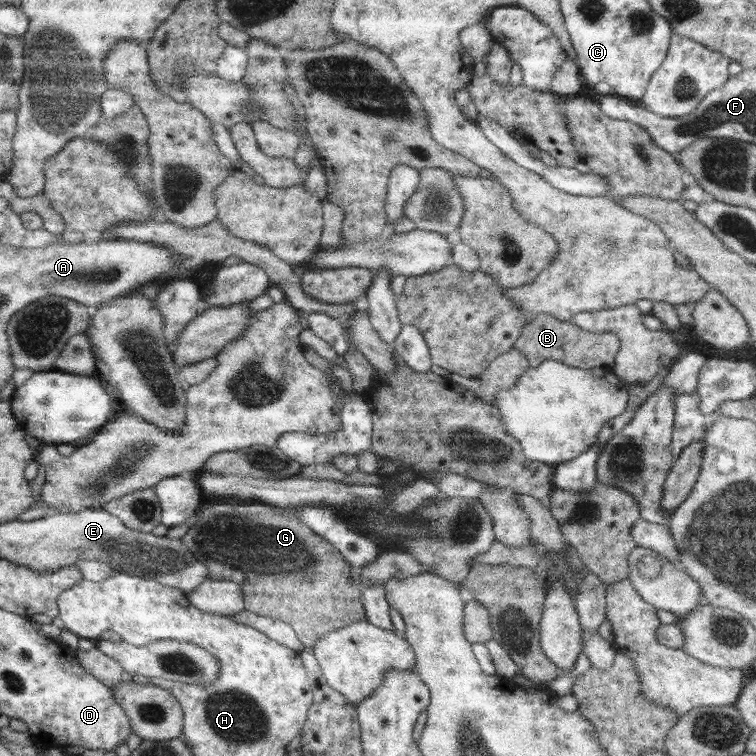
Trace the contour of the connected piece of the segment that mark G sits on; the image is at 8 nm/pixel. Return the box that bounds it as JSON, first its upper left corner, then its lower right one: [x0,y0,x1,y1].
[180,502,365,647]

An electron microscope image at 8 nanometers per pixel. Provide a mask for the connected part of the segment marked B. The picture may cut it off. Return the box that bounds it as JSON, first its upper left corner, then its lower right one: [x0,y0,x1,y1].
[513,313,620,370]

